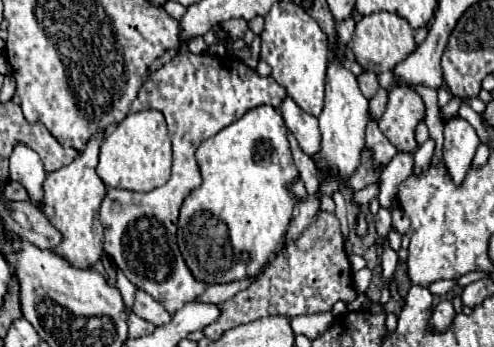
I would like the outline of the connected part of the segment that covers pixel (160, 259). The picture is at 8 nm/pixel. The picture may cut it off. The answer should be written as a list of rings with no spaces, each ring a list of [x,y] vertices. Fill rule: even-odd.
[[[185,48],[179,50],[169,64],[147,76],[141,86],[131,113],[151,108],[163,112],[169,126],[169,138],[173,142],[173,172],[165,186],[151,192],[109,190],[101,204],[99,218],[105,228],[105,252],[113,258],[129,282],[153,296],[169,314],[175,314],[179,306],[199,298],[209,288],[205,282],[199,282],[191,270],[187,270],[177,246],[179,208],[185,196],[201,186],[195,150],[205,138],[215,136],[221,128],[239,120],[255,106],[271,104],[279,110],[283,98],[287,98],[287,92],[275,82],[275,78],[259,76],[241,60],[215,58],[209,54],[195,56]]]

